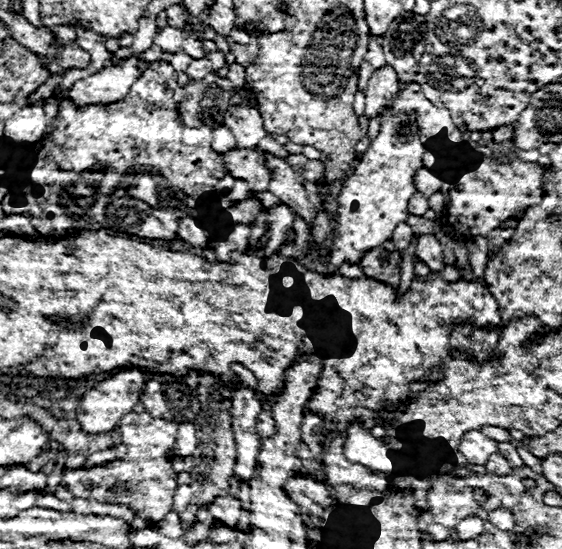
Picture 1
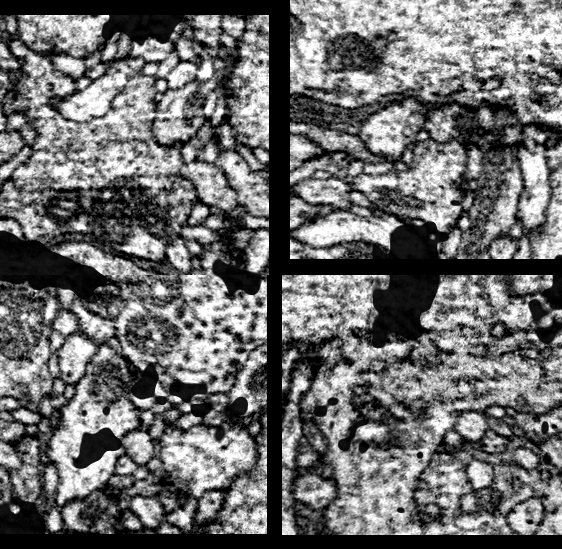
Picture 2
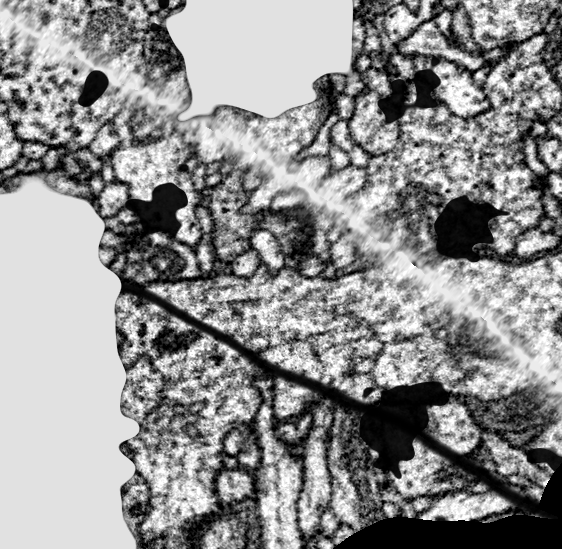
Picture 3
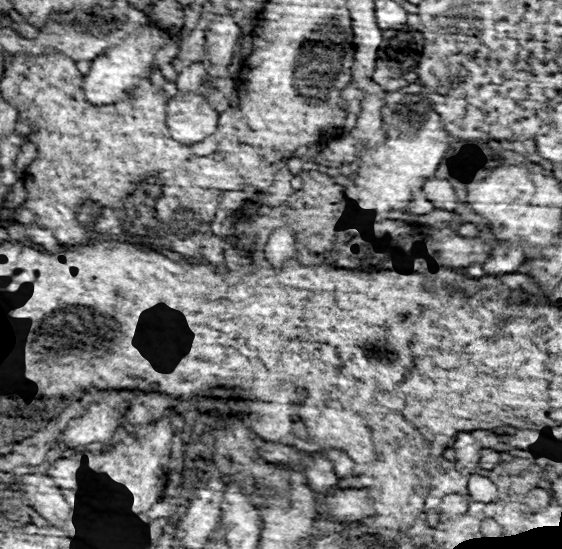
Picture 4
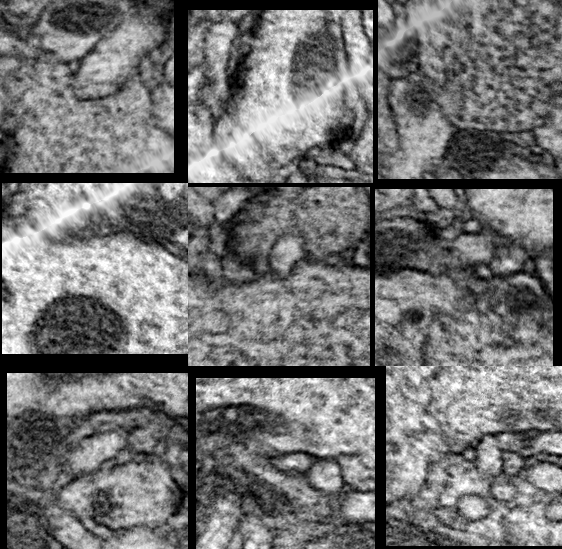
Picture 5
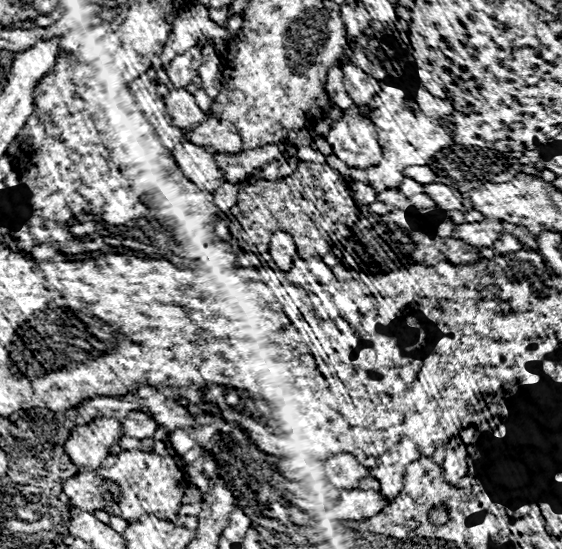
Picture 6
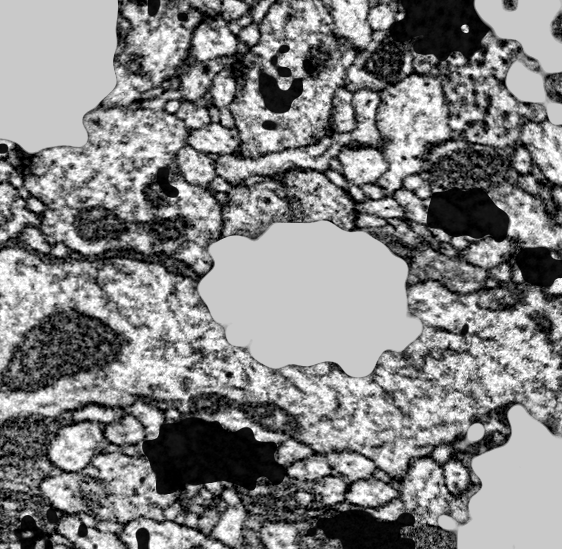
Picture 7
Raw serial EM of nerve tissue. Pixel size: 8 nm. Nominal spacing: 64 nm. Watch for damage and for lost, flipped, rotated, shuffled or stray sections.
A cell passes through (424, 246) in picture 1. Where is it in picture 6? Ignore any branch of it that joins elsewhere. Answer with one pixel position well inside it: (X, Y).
(483, 233)

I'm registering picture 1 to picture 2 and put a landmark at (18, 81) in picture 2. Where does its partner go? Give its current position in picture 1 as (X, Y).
(40, 55)

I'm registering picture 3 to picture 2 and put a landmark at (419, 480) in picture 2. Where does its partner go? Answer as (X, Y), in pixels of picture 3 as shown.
(141, 480)

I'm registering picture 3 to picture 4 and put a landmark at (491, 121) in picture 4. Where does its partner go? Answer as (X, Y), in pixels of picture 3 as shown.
(64, 126)

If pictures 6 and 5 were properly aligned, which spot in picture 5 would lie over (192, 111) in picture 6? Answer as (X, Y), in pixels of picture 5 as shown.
(194, 132)

